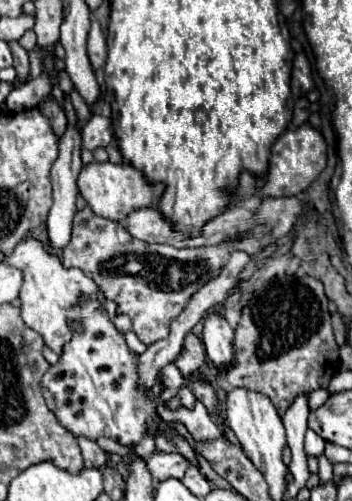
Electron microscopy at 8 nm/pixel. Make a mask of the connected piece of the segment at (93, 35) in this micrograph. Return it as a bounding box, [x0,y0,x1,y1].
[88,19,108,69]

